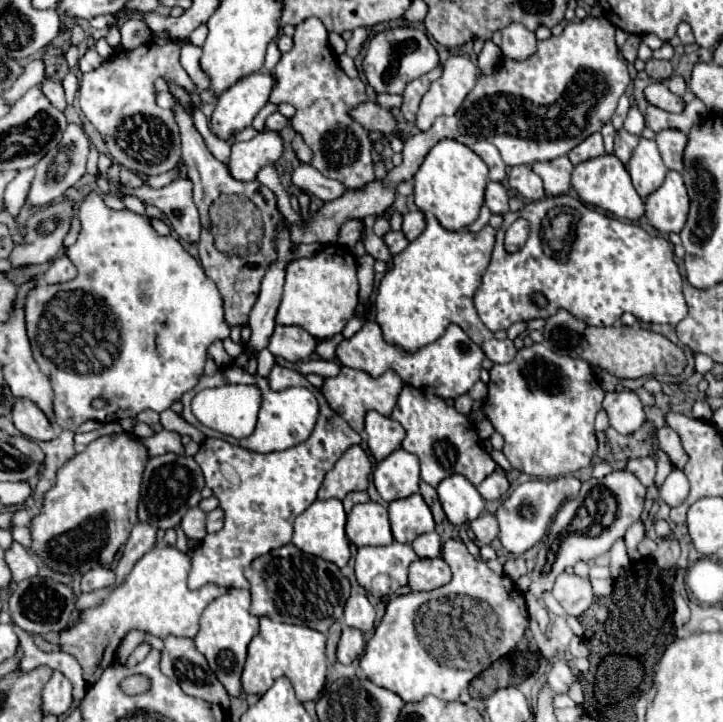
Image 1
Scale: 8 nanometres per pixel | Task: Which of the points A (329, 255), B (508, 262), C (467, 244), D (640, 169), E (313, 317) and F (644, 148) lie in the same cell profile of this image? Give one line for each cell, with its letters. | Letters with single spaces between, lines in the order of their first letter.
A E
B
C
D F

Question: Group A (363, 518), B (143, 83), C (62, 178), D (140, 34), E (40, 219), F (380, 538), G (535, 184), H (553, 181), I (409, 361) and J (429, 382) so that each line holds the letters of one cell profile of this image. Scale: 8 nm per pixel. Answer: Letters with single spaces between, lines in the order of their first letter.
A F
B
C
D
E
G
H
I J

